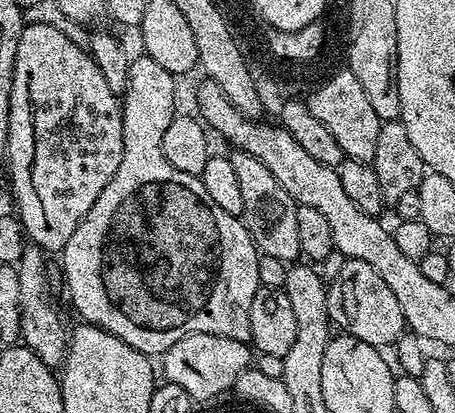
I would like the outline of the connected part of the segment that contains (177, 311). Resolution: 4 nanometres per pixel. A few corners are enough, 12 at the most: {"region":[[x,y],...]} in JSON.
{"region":[[141,54],[123,158],[60,253],[80,319],[150,358],[251,341],[261,256],[163,154]]}

